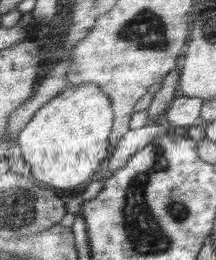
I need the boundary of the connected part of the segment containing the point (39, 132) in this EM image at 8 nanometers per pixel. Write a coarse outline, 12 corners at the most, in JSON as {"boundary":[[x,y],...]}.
{"boundary":[[68,85],[17,135],[31,177],[78,189],[108,157],[109,94]]}

